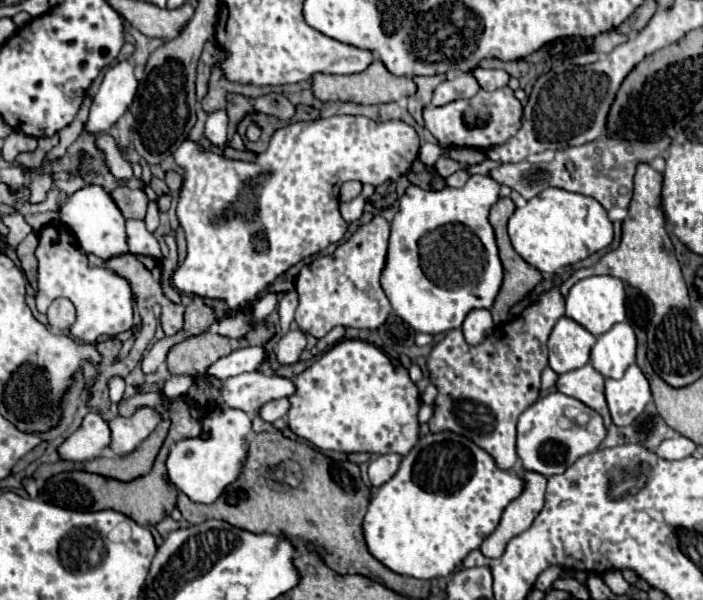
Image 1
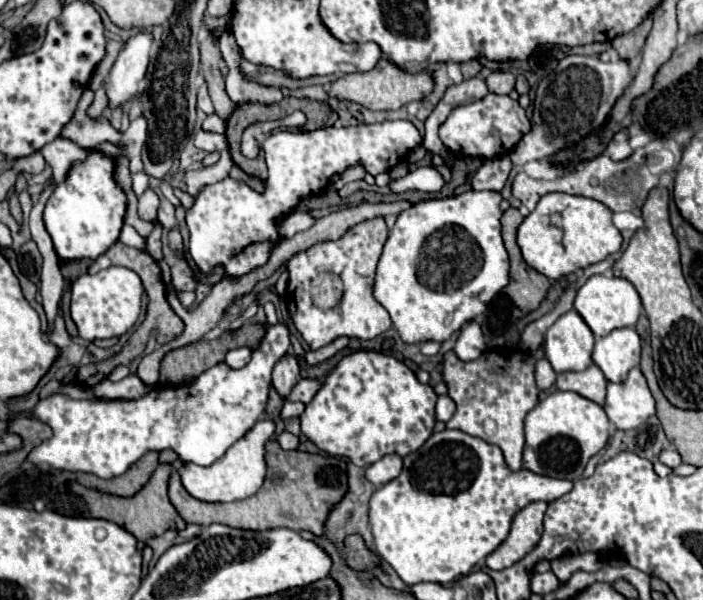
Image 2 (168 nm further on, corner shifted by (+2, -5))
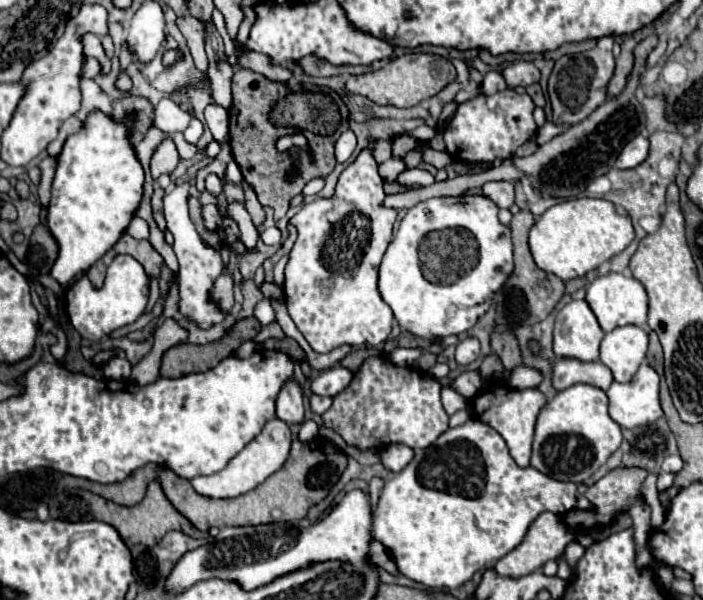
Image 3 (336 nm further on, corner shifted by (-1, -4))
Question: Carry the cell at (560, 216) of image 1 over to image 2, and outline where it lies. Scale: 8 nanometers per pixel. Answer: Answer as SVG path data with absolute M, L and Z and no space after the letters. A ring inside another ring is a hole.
M567 193L545 195L517 231L517 243L529 267L549 279L585 269L621 249L623 237L613 225L613 211L601 201Z

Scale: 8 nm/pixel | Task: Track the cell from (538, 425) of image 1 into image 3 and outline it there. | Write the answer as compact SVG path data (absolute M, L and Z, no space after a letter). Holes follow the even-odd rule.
M574 384L558 392L538 414L530 464L542 474L562 482L588 480L620 446L620 426L608 416L608 398L600 388Z

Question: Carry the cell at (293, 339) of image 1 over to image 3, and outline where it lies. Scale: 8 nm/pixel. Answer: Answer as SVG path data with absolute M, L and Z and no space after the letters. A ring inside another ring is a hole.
M290 378L290 382L286 382L282 386L282 390L276 398L276 416L280 420L284 420L286 424L302 422L304 398L302 398L302 388L294 378Z

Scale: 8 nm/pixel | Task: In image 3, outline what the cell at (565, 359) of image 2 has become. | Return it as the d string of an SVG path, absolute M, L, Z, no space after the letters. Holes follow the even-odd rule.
M572 300L556 314L554 354L558 358L594 362L602 338L604 332L584 300Z

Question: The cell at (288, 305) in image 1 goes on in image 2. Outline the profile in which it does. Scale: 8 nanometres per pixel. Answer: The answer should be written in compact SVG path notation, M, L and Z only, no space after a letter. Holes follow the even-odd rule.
M277 323L267 329L265 339L261 345L253 351L253 359L241 367L231 369L227 363L217 363L215 367L203 371L195 381L187 385L169 385L169 387L157 387L151 389L151 393L139 397L139 399L71 399L69 395L49 395L47 399L41 399L31 411L11 413L9 419L15 417L31 417L37 419L53 429L53 437L39 443L31 449L27 455L27 461L33 465L47 463L53 469L63 471L81 471L91 473L101 479L113 479L123 475L135 461L139 461L147 451L163 451L173 449L183 463L195 463L201 467L207 467L215 463L237 439L241 439L263 415L267 407L267 397L271 389L271 371L273 365L287 353L289 349L289 331L285 325Z

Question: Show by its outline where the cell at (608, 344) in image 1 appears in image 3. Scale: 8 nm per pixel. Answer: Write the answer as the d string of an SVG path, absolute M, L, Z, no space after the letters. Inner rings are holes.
M622 326L604 336L600 362L612 370L616 382L628 382L646 358L648 334L640 326Z

